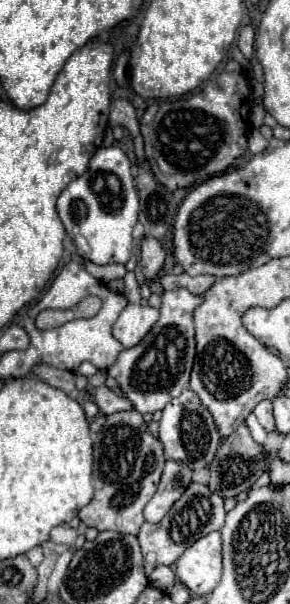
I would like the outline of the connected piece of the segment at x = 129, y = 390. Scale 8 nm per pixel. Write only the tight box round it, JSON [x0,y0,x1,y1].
[109,289,201,413]

